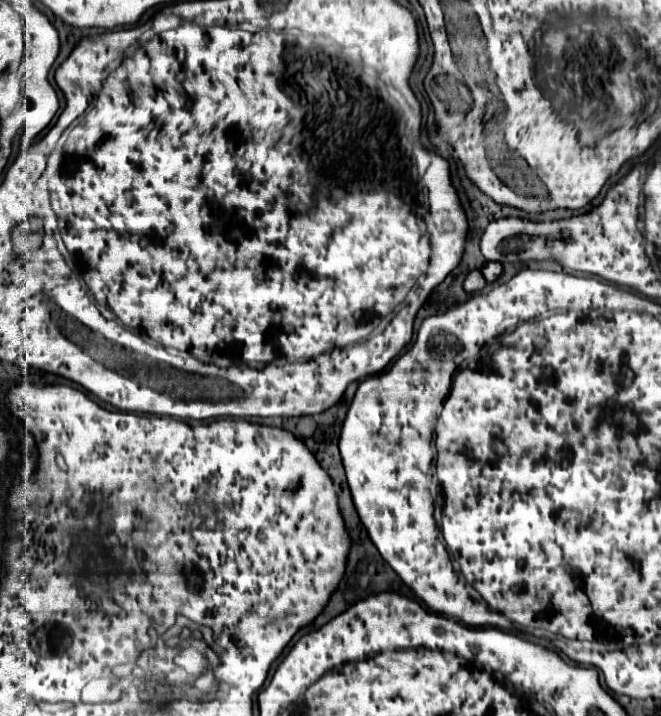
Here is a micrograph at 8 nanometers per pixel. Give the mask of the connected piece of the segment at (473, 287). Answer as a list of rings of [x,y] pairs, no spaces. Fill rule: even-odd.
[[[471,271],[465,281],[463,281],[463,287],[467,293],[475,293],[475,291],[481,291],[483,287],[487,285],[487,281],[483,279],[483,275],[479,271]]]

